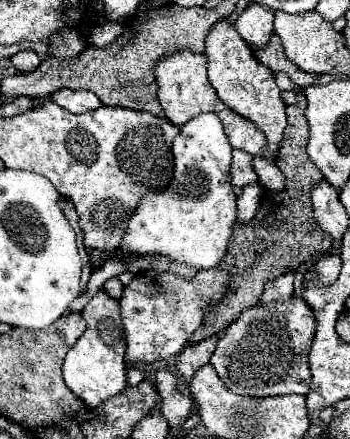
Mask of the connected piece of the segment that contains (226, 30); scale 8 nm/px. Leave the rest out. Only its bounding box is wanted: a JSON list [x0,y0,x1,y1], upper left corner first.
[204,19,286,161]

